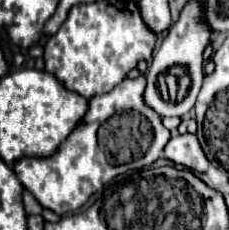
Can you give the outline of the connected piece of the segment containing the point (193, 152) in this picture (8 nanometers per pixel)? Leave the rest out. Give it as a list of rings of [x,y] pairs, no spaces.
[[[176,134],[166,144],[166,158],[174,164],[186,166],[194,172],[206,172],[208,170],[208,158],[204,156],[204,150],[200,148],[200,142],[194,134]]]

